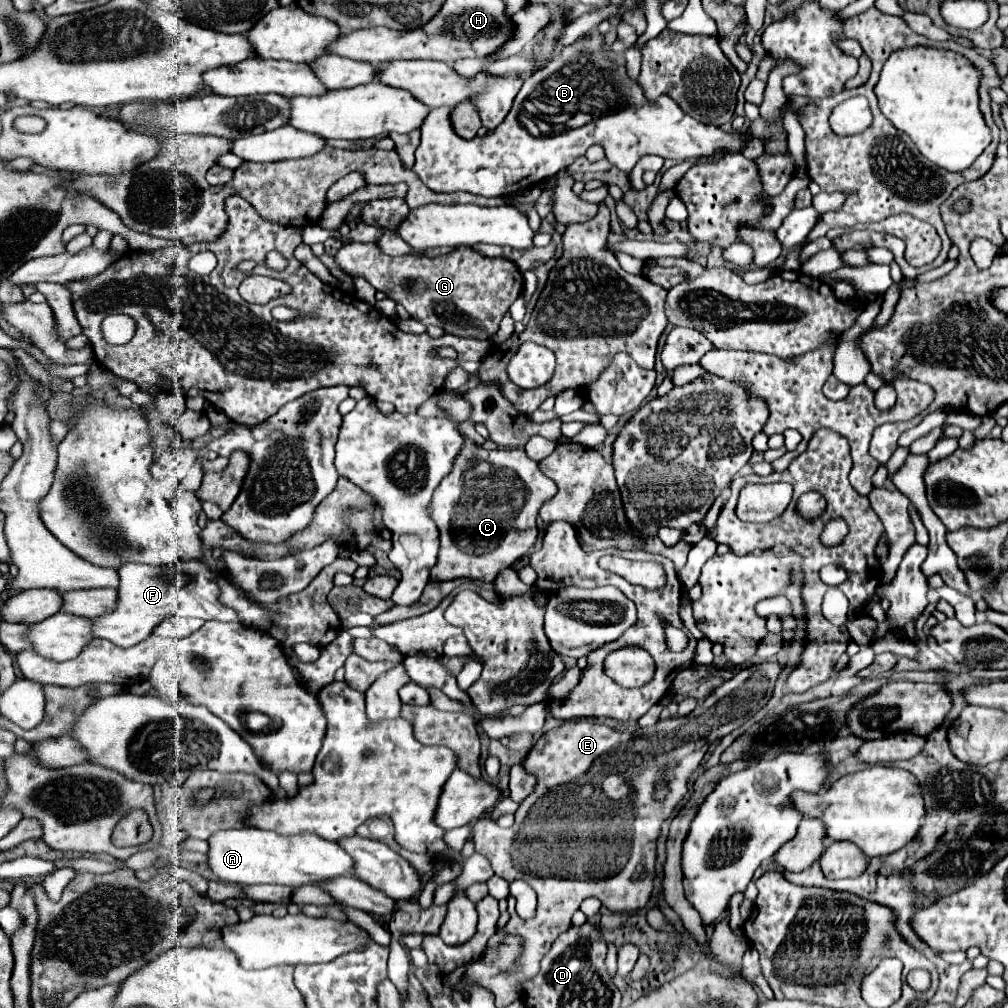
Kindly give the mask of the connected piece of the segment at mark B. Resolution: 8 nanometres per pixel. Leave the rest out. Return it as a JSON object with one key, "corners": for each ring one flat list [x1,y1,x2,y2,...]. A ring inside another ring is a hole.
{"corners":[[597,30,587,32,585,38,579,38,575,44,561,48,555,58,539,72,529,76,523,82,523,88,513,100,513,108,507,118,485,138,465,140,455,134,451,126,451,106,431,108,427,118,421,124,421,144,415,150,413,172,421,182,433,192,471,192,479,196,509,196,519,190,525,190,531,184,539,184,547,178,553,178,559,170,569,168,579,156,585,156,591,144,601,144,605,156,629,178,637,160,645,154,657,154,661,158,689,160,713,154,717,148,727,148,727,152,739,152,743,138,735,132,723,132,711,124,703,124,687,116,679,104,661,94,655,100,649,100,637,80,627,76,627,66,621,66,609,58,605,50,605,36]]}

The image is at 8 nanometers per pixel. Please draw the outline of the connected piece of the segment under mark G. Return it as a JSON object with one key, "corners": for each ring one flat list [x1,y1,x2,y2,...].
{"corners":[[377,242,345,244,335,260,349,274,367,278,377,290,385,292,395,302,403,304,411,318,423,324,443,328,447,334,489,340,503,314,523,290,521,270,507,258,485,258,465,246,447,256,415,258,415,256,389,256]]}

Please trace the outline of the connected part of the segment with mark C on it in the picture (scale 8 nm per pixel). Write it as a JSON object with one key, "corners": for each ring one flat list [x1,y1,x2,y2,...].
{"corners":[[463,436,463,448,453,462,453,470,441,480,431,500,431,516,441,532,441,548,437,564,431,568,431,580,475,578,491,584,499,570,509,568,523,554,531,552,537,540,537,512,543,502,555,496,555,492,555,482,547,478,537,462,527,458,525,452,483,450,477,442]]}

